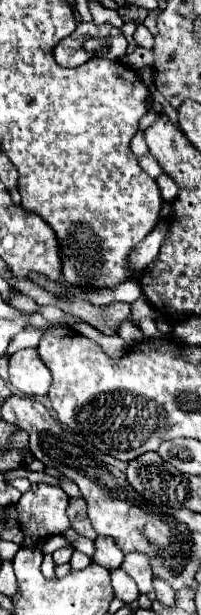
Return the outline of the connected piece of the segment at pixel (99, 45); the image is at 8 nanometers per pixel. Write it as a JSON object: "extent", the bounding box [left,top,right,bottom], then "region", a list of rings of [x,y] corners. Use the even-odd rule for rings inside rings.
{"extent":[54,22,128,68],"region":[[[80,22],[70,36],[58,42],[54,48],[54,60],[64,68],[76,68],[96,56],[118,60],[124,56],[126,46],[128,42],[122,36],[122,30],[114,28],[112,24]]]}

